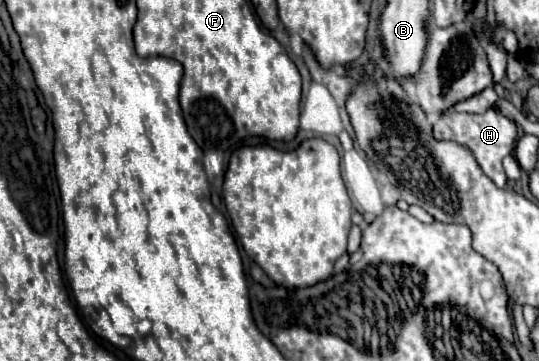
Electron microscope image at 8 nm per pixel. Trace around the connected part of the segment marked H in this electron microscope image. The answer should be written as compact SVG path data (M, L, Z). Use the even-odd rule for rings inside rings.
M488 109L484 115L472 115L472 113L446 113L440 115L434 123L434 137L436 139L448 139L456 143L464 143L470 147L478 159L478 165L484 169L484 173L498 185L506 187L508 179L502 169L502 159L510 153L514 153L516 143L516 125L512 119L504 117L496 109Z

